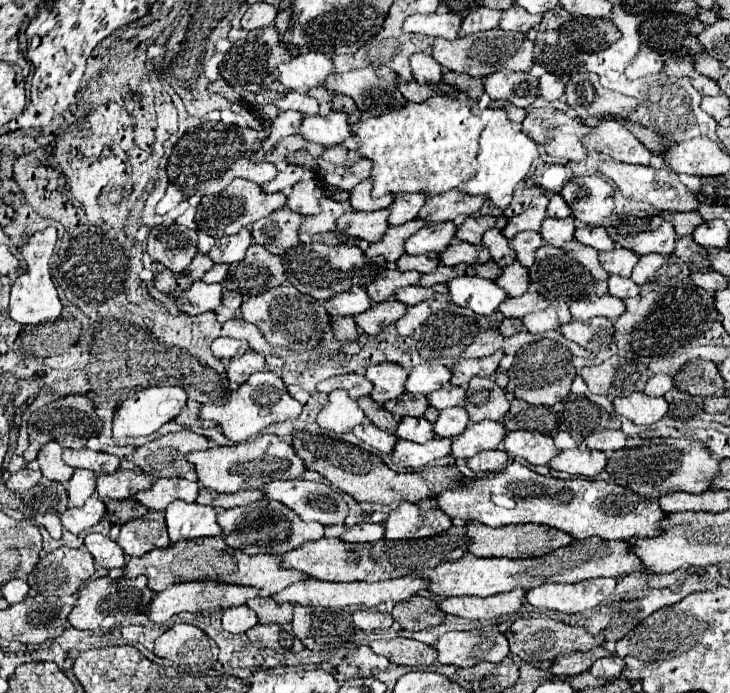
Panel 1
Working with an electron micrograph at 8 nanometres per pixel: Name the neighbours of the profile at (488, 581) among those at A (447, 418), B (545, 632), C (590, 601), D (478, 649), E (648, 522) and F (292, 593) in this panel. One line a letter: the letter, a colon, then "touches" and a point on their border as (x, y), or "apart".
A: apart
B: apart
C: touches (571, 583)
D: apart
E: touches (601, 538)
F: touches (426, 578)

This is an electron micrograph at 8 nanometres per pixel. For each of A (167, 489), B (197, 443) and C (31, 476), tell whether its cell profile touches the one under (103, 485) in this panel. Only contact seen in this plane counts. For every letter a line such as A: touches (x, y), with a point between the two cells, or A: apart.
A: touches (145, 488)
B: touches (147, 474)
C: apart

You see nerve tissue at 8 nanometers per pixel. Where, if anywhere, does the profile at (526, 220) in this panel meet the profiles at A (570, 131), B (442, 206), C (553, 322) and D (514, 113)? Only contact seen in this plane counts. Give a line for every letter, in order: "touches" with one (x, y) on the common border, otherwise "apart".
A: apart
B: apart
C: apart
D: apart

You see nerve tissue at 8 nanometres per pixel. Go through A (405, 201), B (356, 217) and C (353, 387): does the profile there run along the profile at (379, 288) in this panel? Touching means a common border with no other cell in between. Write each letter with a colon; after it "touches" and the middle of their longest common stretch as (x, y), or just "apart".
A: apart
B: apart
C: apart

